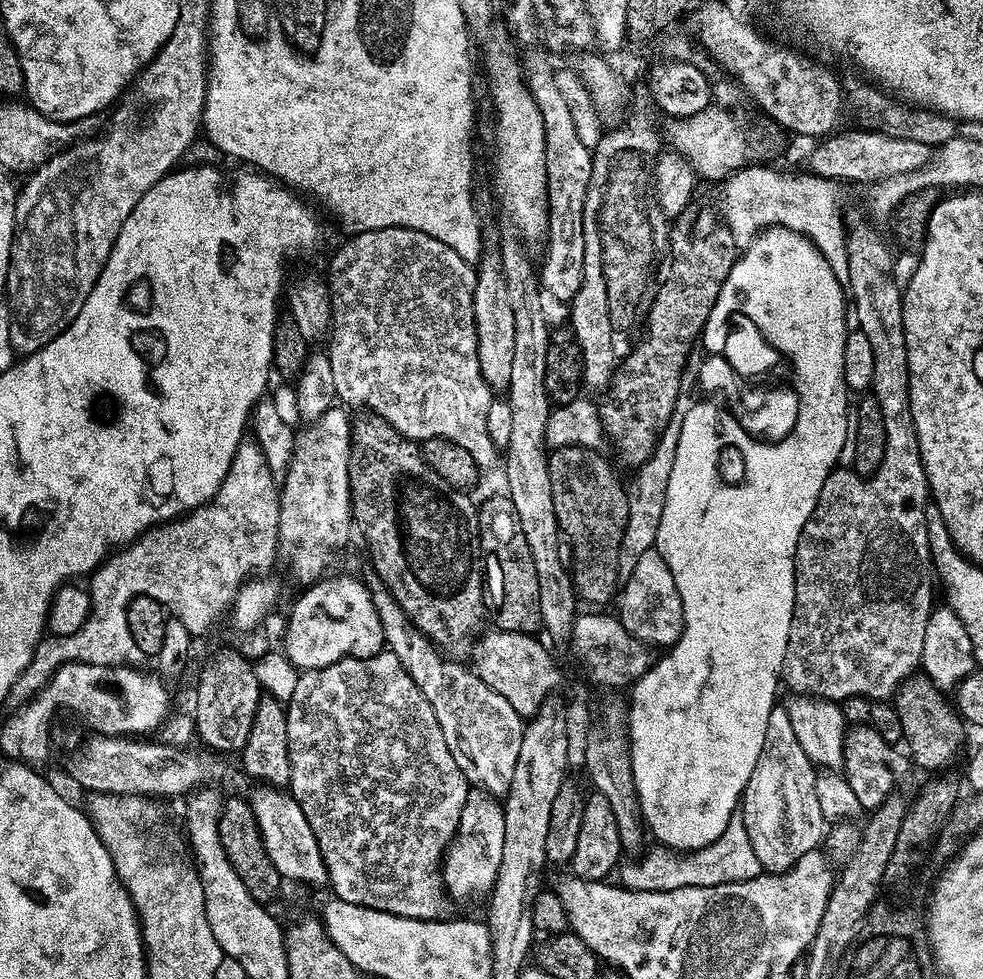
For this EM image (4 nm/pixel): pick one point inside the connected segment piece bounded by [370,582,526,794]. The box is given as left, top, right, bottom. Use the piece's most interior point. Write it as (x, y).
(485, 734)

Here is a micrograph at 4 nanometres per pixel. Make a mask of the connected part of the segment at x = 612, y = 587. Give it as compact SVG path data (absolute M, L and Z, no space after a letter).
M558 448L548 456L557 522L563 539L573 546L575 589L579 599L588 604L617 599L622 584L622 538L626 538L626 522L630 522L628 488L616 477L613 461L600 455L604 454L594 448Z

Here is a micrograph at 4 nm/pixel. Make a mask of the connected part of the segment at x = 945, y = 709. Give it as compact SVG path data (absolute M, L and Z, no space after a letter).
M917 674L907 680L896 693L894 709L898 719L902 722L906 744L912 747L910 756L915 767L917 769L929 768L932 774L949 769L946 767L955 760L956 755L960 752L960 747L964 744L966 724L954 711L945 693L935 688L927 676Z

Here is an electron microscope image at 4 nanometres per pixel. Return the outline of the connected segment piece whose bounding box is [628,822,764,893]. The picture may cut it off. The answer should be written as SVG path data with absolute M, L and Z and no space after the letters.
M734 822L718 842L701 848L697 853L677 854L666 846L654 849L645 858L642 868L632 871L628 880L635 891L672 893L680 889L717 888L724 884L752 881L758 879L763 872L755 845L749 839L743 823Z

